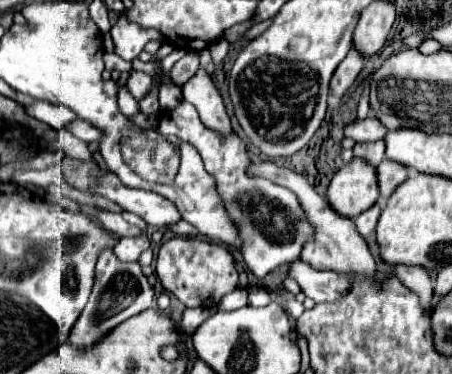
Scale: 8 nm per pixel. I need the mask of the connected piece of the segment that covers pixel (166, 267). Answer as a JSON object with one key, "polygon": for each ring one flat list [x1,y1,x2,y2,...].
{"polygon":[[176,236,164,242,158,254,156,276,186,308,212,308,222,300,222,296,238,288,238,270,230,248,200,238]]}

